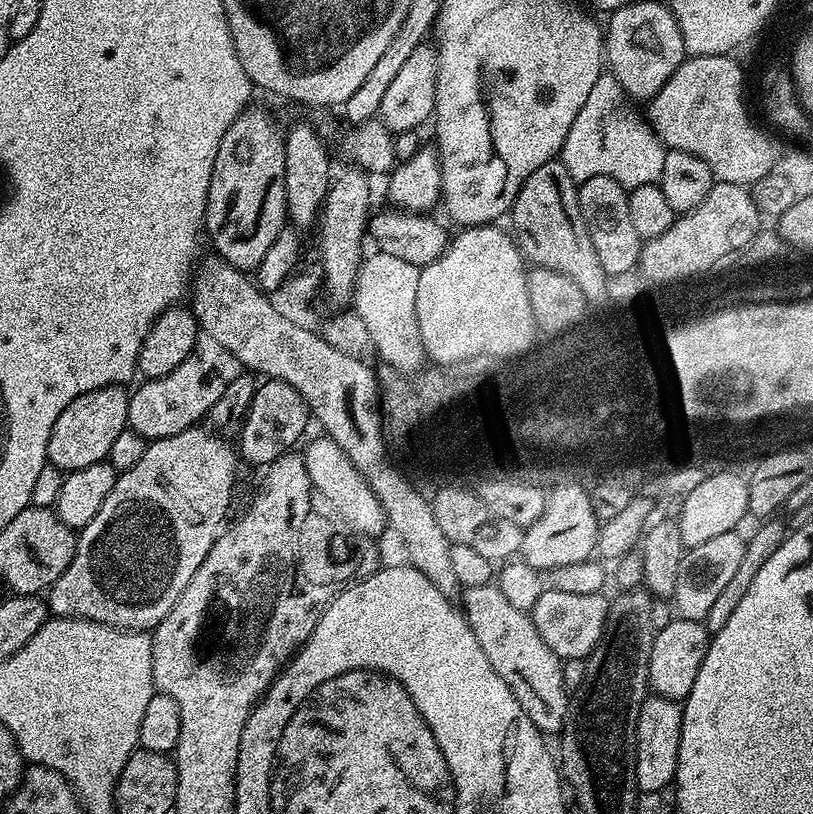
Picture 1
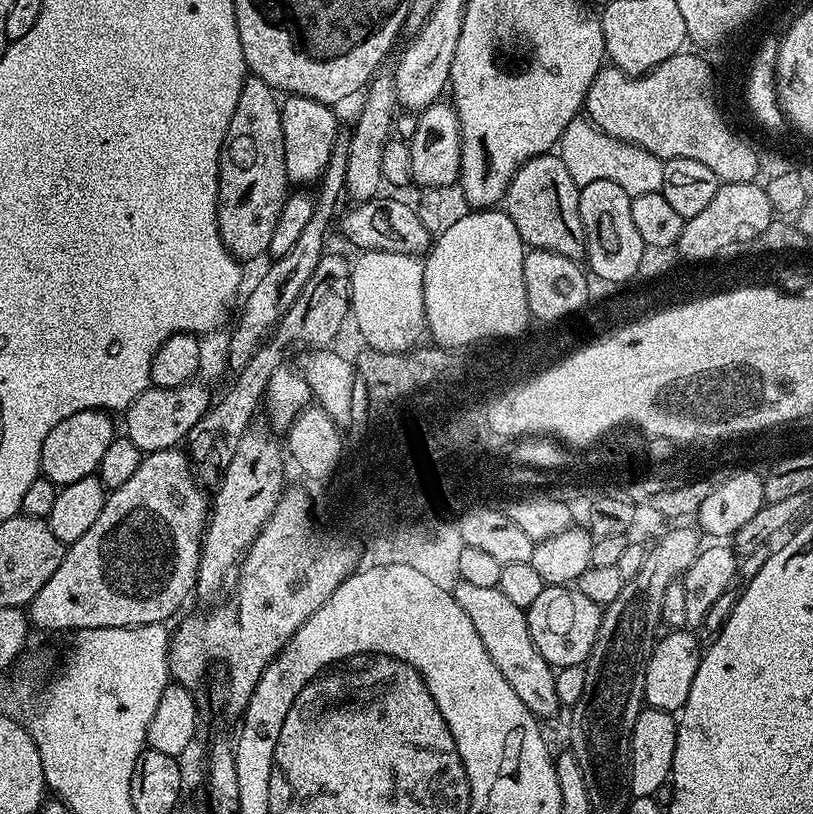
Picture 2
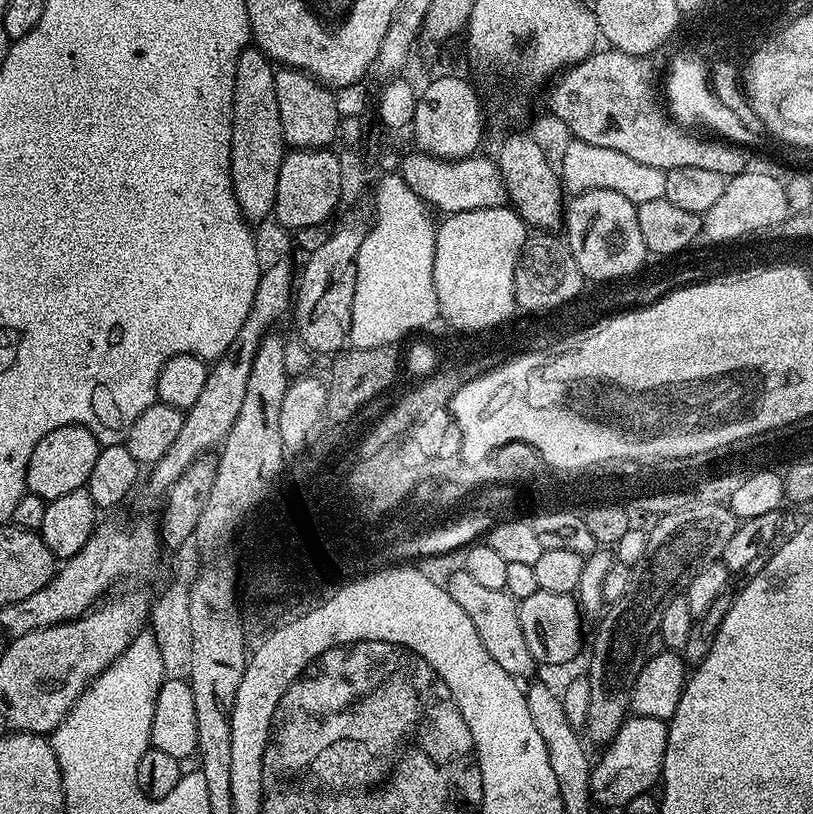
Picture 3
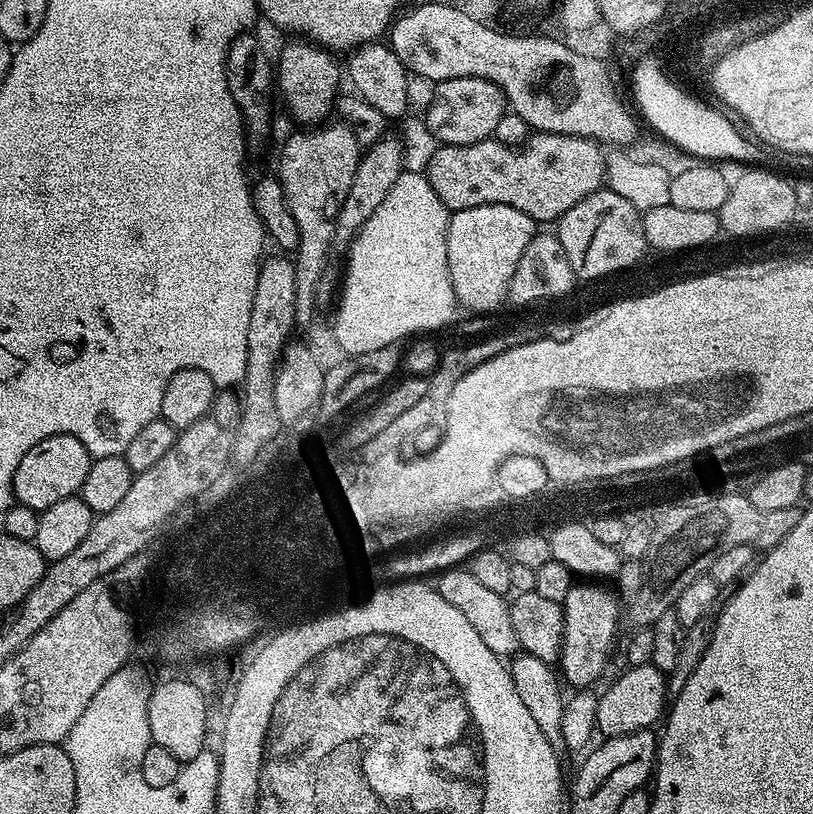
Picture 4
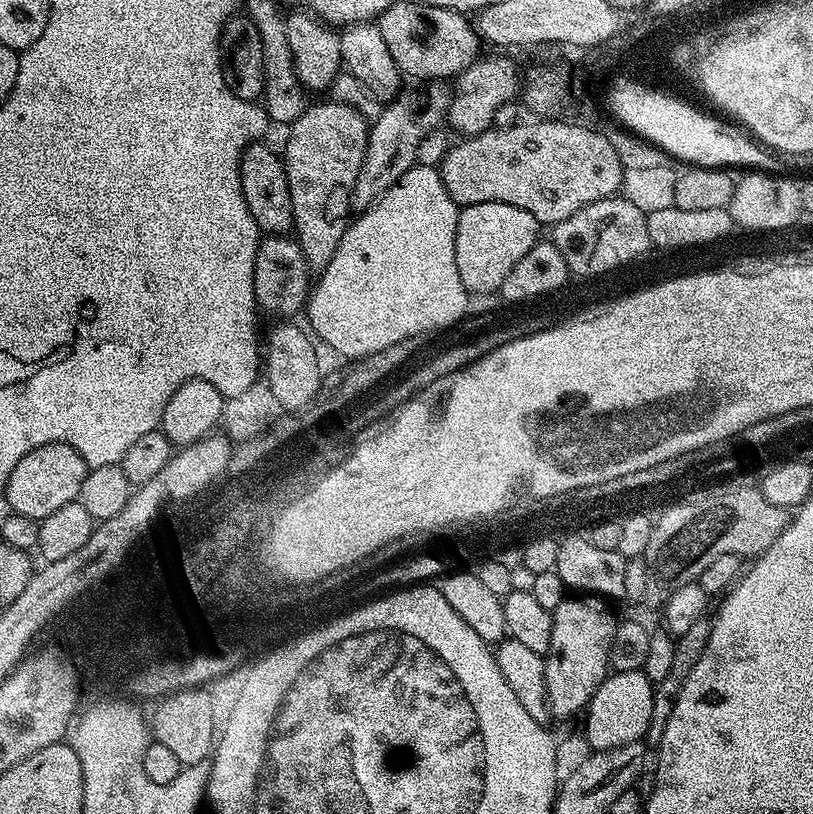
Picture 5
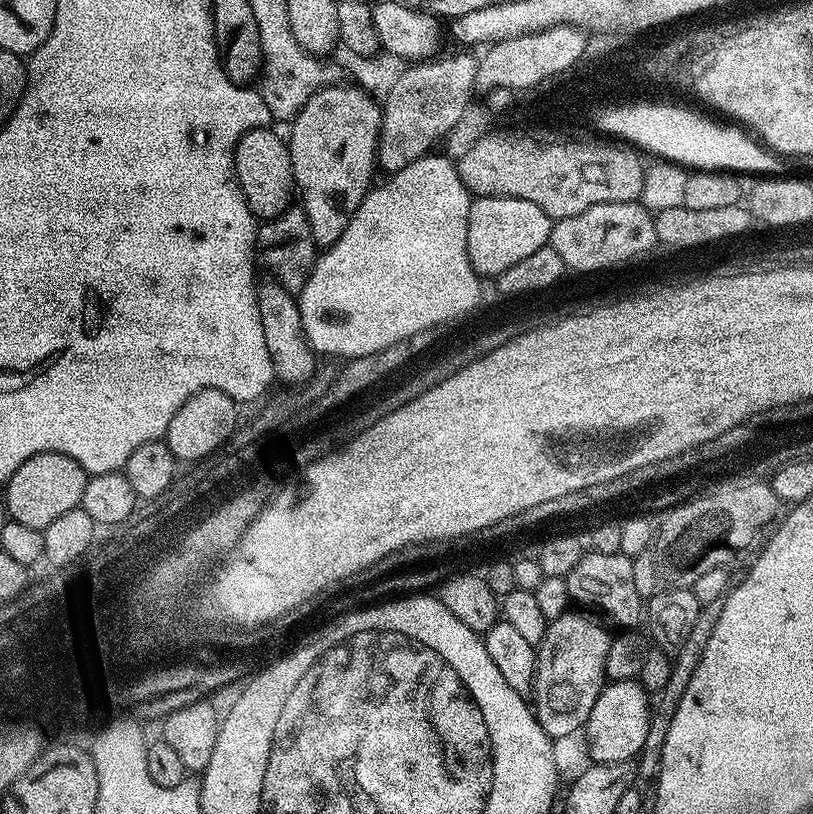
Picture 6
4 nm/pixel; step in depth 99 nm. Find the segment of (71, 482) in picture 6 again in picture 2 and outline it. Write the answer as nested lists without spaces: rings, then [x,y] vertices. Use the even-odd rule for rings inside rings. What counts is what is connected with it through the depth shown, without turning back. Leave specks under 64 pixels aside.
[[[87,408],[70,414],[70,418],[62,418],[62,422],[58,422],[58,426],[46,434],[46,442],[42,442],[40,471],[51,484],[63,486],[78,482],[78,478],[91,476],[99,469],[102,454],[106,454],[106,446],[110,446],[118,432],[108,416],[111,415],[107,411]]]

